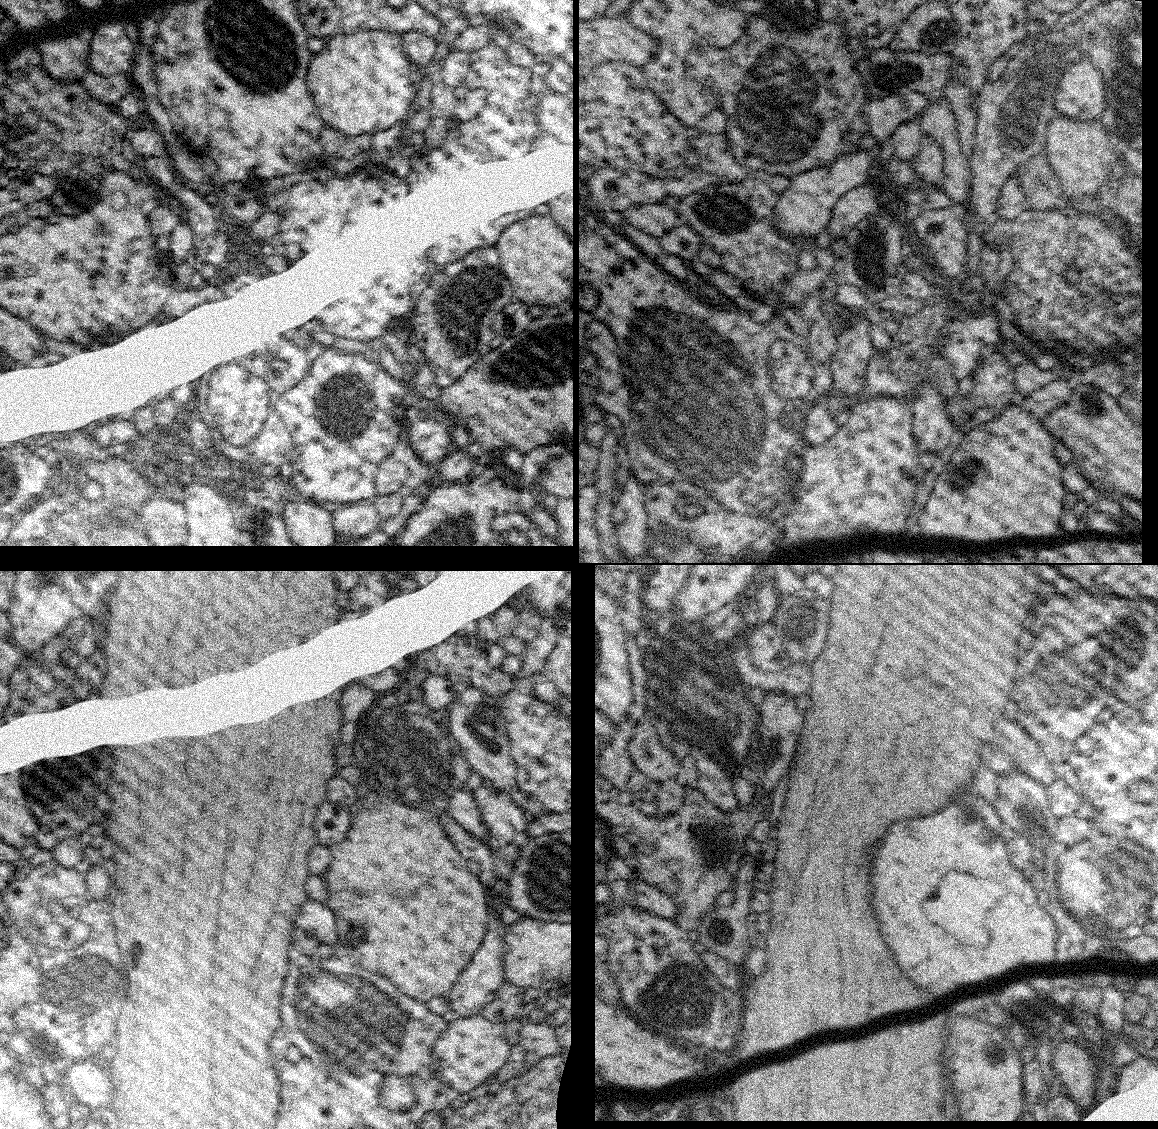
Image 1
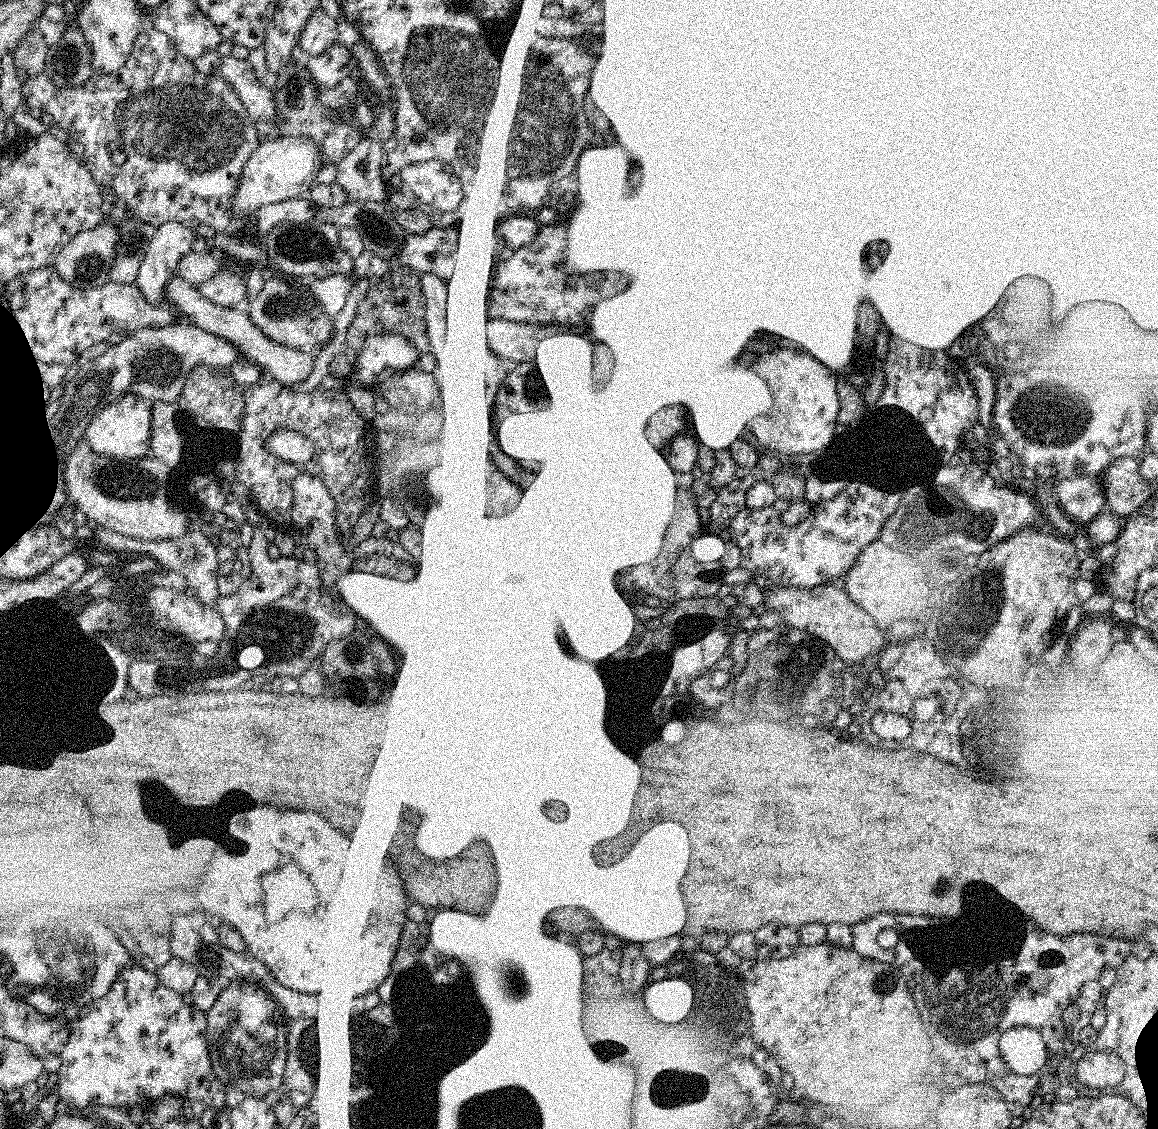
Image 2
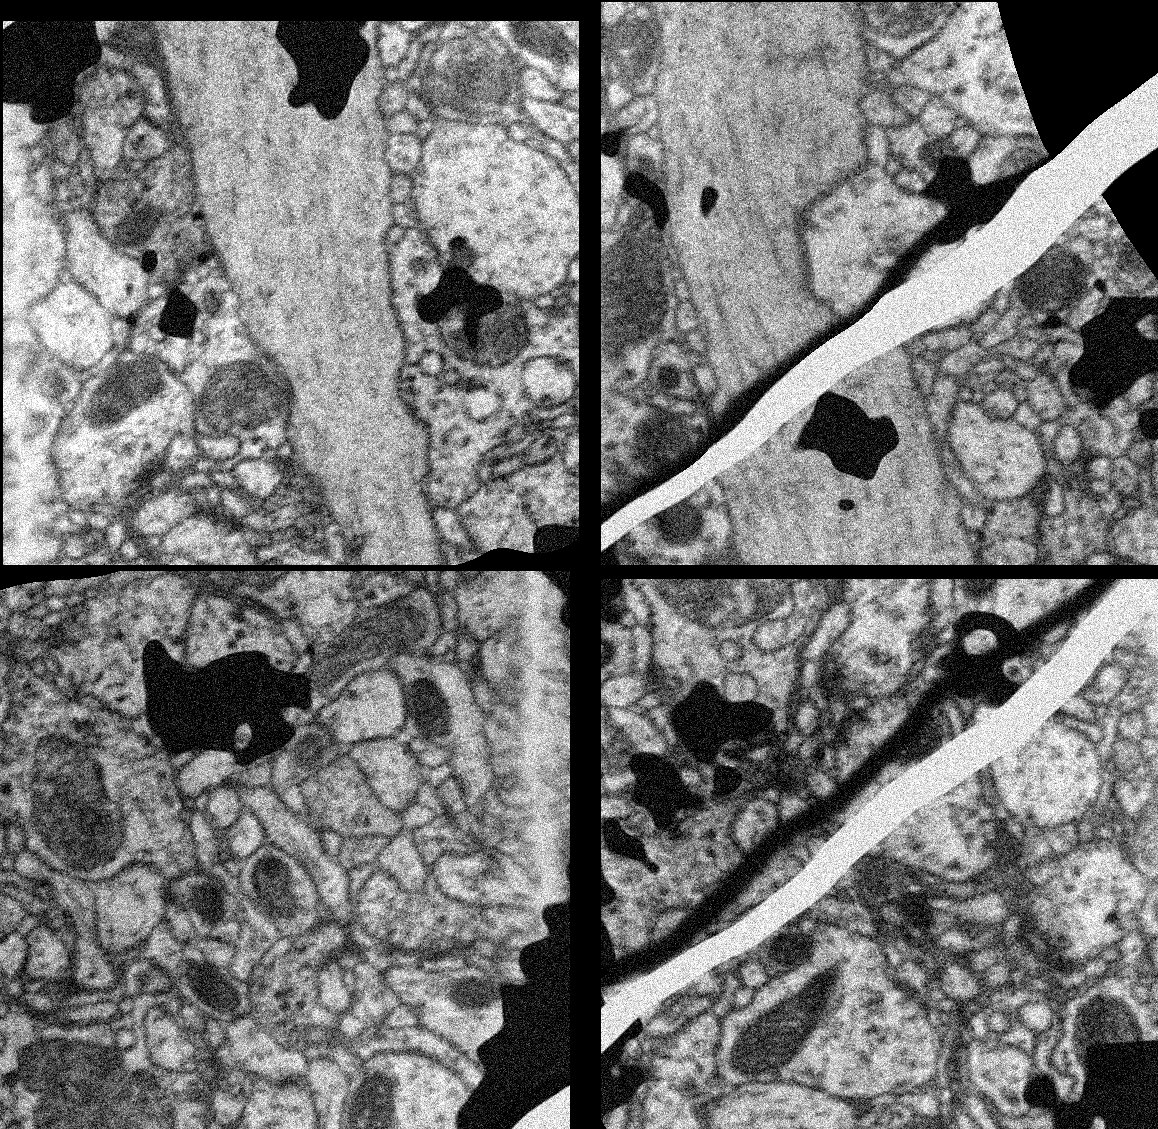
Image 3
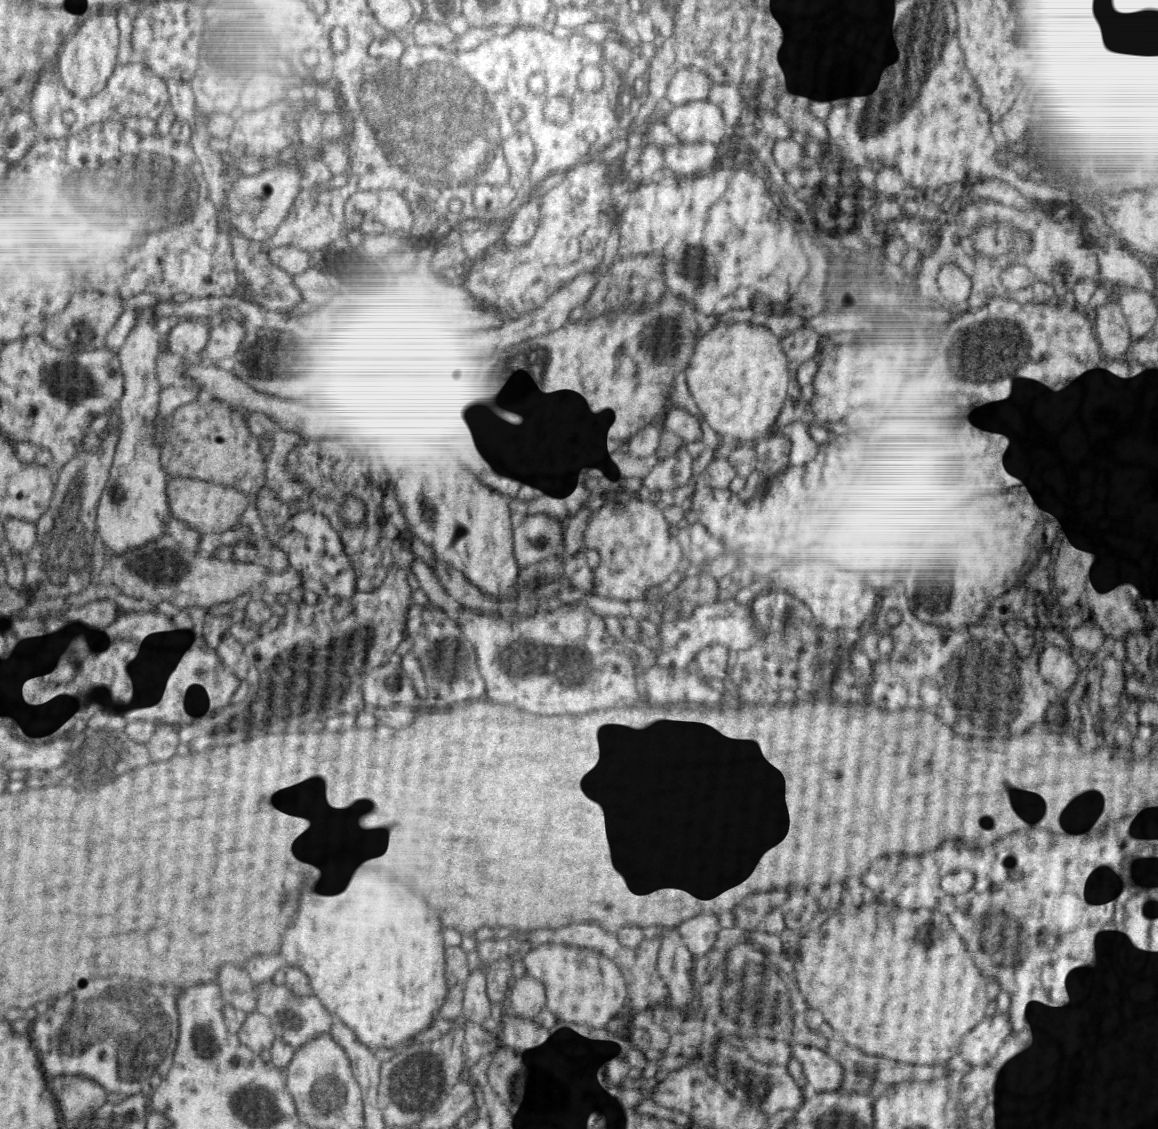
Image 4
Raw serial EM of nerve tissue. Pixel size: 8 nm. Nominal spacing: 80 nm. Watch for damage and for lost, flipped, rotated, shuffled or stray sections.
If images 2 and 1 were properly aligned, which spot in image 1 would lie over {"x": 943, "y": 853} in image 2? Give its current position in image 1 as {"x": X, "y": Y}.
{"x": 215, "y": 965}

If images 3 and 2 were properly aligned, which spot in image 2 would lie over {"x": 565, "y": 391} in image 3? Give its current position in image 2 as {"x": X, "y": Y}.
{"x": 1034, "y": 1066}

